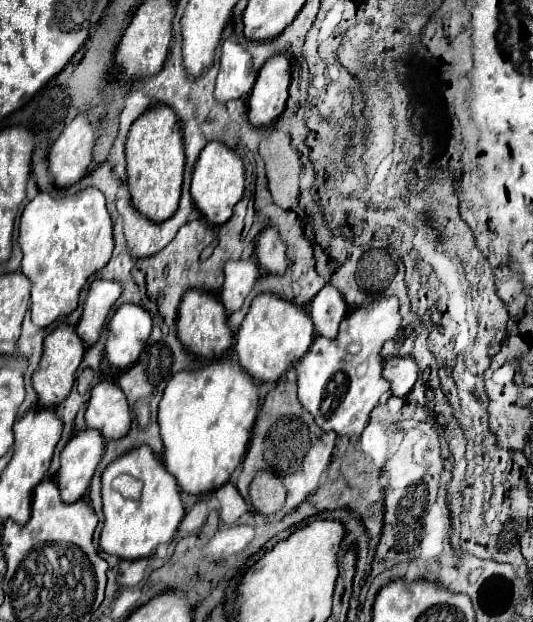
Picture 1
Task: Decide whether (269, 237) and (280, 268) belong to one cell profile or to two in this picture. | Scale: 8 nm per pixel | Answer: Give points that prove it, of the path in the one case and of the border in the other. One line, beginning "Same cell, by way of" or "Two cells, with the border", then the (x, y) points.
Same cell, by way of (269, 259)

